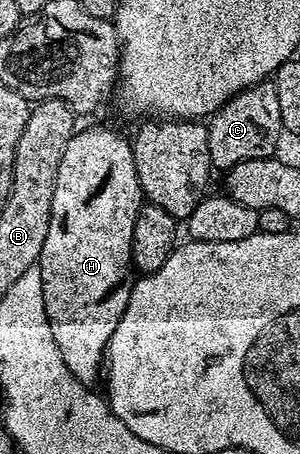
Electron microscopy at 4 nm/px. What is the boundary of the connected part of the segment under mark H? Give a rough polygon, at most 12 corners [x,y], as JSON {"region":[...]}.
{"region":[[74,131],[41,269],[86,386],[135,283],[132,143]]}

